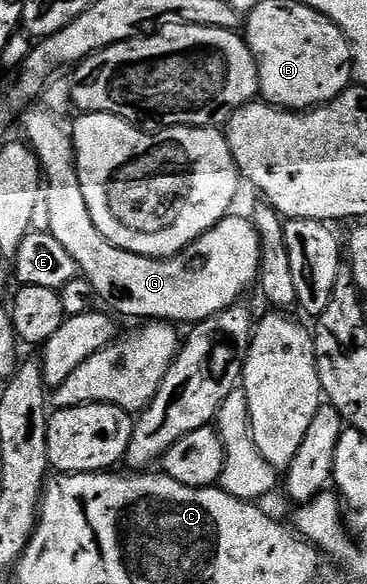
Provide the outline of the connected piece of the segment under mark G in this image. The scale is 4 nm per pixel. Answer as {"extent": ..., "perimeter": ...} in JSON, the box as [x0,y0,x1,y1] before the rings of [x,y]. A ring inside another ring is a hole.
{"extent":[21,109,260,325],"perimeter":[[[30,109],[21,120],[26,130],[24,136],[38,163],[42,166],[44,176],[44,211],[50,214],[48,234],[56,237],[64,249],[68,249],[72,261],[76,261],[81,278],[87,279],[92,285],[95,296],[111,307],[111,312],[119,311],[122,315],[131,315],[138,321],[169,321],[174,325],[193,325],[220,313],[224,309],[235,306],[238,299],[251,286],[255,286],[260,261],[260,241],[249,218],[241,219],[237,213],[231,213],[217,223],[208,233],[201,235],[192,245],[185,247],[178,255],[169,259],[150,259],[146,255],[137,255],[119,247],[113,247],[96,229],[96,221],[88,213],[88,205],[84,205],[84,189],[80,189],[80,177],[74,161],[74,141],[69,130],[66,131],[56,123],[55,116],[45,109]]]}

